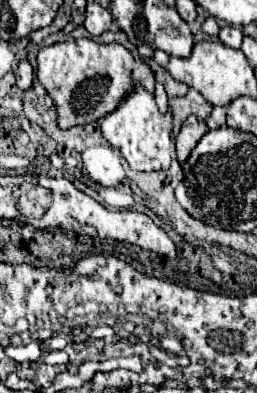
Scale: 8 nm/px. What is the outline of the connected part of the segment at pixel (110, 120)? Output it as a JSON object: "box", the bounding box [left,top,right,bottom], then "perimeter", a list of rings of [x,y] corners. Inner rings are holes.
{"box":[100,85,172,171],"perimeter":[[[134,85],[134,89],[120,101],[120,105],[102,117],[100,129],[102,135],[110,141],[112,147],[120,149],[130,169],[134,171],[160,171],[168,169],[172,161],[172,111],[158,111],[154,95],[148,93],[142,85]]]}

